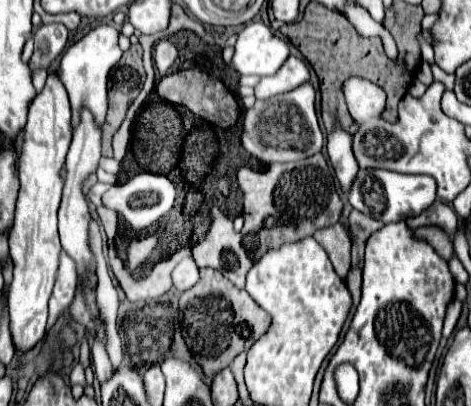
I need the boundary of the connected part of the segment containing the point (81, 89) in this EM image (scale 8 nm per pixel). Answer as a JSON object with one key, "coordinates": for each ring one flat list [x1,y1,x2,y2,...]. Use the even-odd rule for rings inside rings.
{"coordinates":[[98,25,88,35,84,35,78,43,68,47,68,51,62,55,58,77,70,97,72,129,78,127,80,113,84,109,92,113,94,123,98,127,104,125,104,117,108,109,108,77,110,77,110,69,120,61,120,57,122,57,122,51,118,47,118,31,110,25]]}

